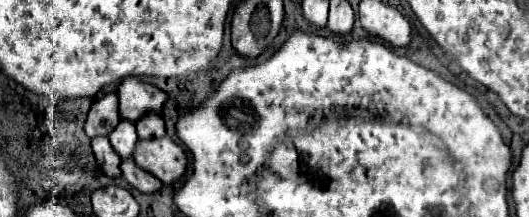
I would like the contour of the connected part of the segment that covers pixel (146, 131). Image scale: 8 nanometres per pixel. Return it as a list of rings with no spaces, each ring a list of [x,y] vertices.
[[[143,115],[143,119],[139,119],[139,123],[135,123],[135,127],[137,127],[137,135],[141,139],[165,135],[165,123],[163,123],[161,115]]]

